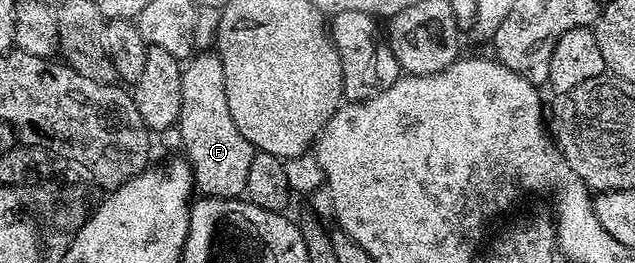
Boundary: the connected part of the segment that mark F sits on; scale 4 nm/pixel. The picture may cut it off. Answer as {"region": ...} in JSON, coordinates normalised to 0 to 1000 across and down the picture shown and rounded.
{"region":[[[340,202],[313,205],[285,270],[285,570],[304,646],[306,711],[317,722],[321,749],[380,753],[389,715],[389,650],[395,639],[402,574],[397,548],[380,513],[376,487],[370,487],[370,456],[364,456],[364,411],[357,411],[351,243],[342,224]]]}

